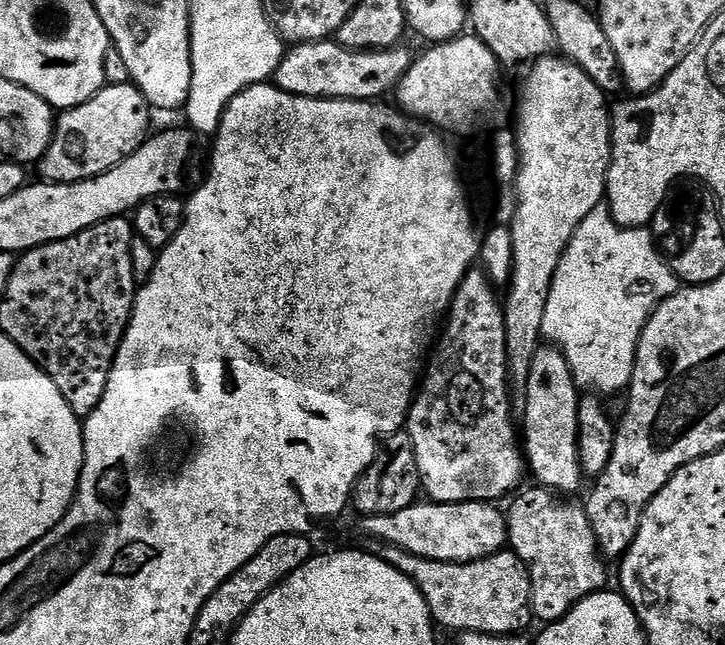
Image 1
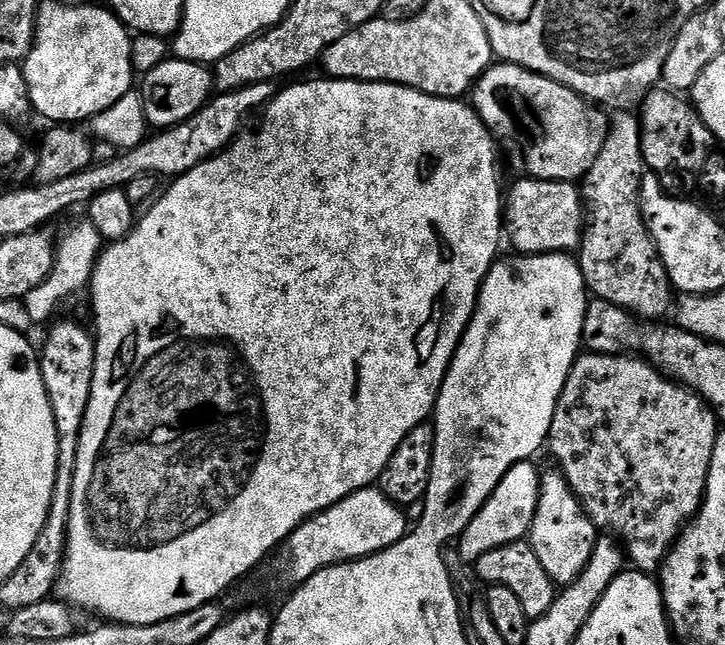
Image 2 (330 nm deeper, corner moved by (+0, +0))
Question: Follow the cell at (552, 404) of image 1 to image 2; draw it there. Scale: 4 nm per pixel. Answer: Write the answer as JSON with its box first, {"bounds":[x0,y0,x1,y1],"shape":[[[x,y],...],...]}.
{"bounds":[526,470,598,586],"shape":[[[559,470],[551,471],[545,471],[541,475],[538,510],[534,514],[532,530],[526,540],[531,544],[534,554],[538,554],[538,562],[542,562],[546,574],[550,574],[554,583],[557,586],[567,586],[575,582],[582,570],[586,570],[590,554],[594,554],[598,529],[584,513],[580,499],[574,494],[564,475]]]}

